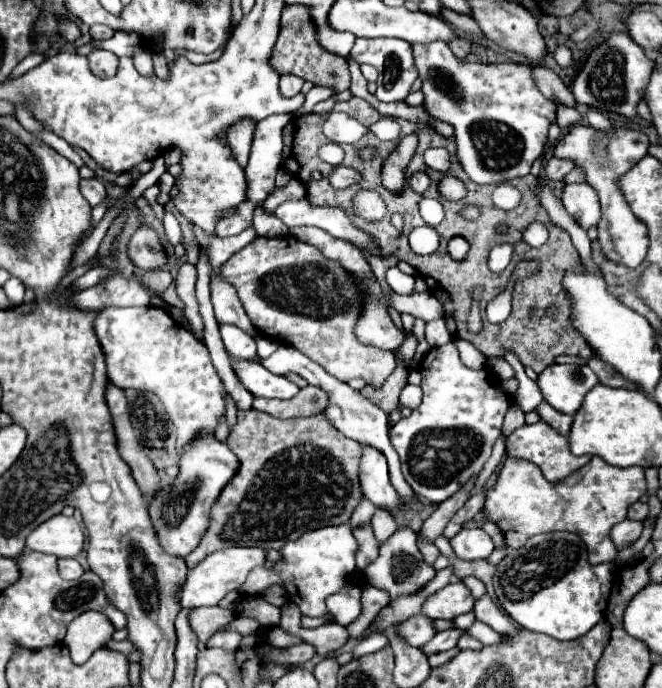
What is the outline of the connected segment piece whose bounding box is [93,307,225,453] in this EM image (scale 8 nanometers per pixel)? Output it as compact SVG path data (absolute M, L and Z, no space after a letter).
M103 307L95 315L95 335L101 341L105 353L107 377L121 389L147 389L155 391L167 413L171 415L177 427L177 451L183 451L183 445L191 441L199 431L215 431L219 415L225 413L225 387L211 363L209 351L203 343L187 333L165 309L161 307Z

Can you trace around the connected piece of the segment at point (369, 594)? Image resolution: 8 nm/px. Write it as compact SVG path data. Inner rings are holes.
M365 583L361 603L363 603L363 613L359 615L357 623L349 625L349 631L353 631L353 635L361 635L361 631L365 631L365 627L369 627L369 623L375 619L377 611L381 611L381 607L385 607L385 603L389 603L389 593Z

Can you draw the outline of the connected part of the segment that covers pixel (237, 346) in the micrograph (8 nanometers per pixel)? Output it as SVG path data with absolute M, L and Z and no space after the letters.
M219 323L219 333L231 355L253 361L253 357L257 355L257 347L255 347L255 339L251 335L247 335L245 331L241 331L239 327L229 325L229 323Z

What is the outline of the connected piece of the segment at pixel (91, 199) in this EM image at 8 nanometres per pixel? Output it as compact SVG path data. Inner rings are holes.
M95 177L93 179L81 179L79 187L81 187L81 193L91 207L99 205L105 199L105 185Z

